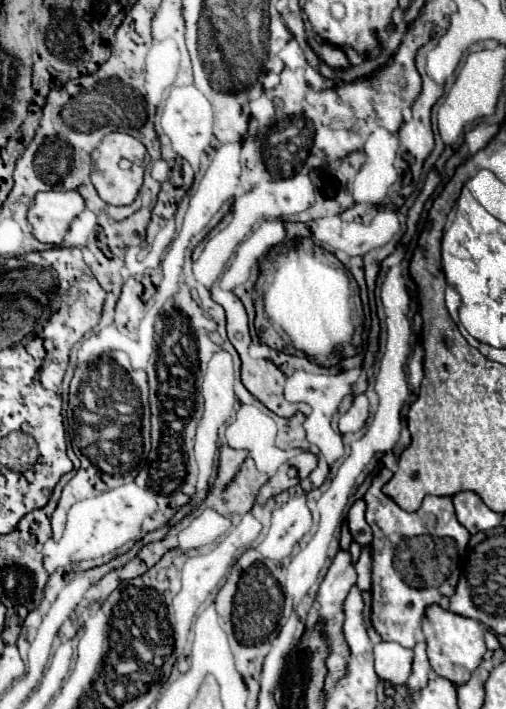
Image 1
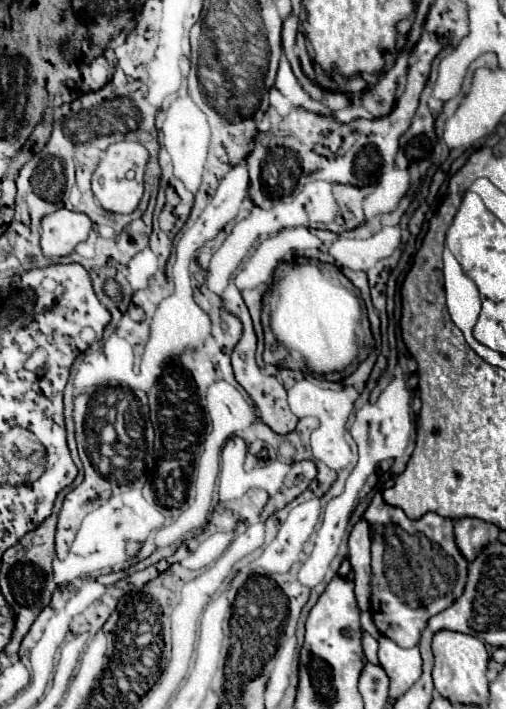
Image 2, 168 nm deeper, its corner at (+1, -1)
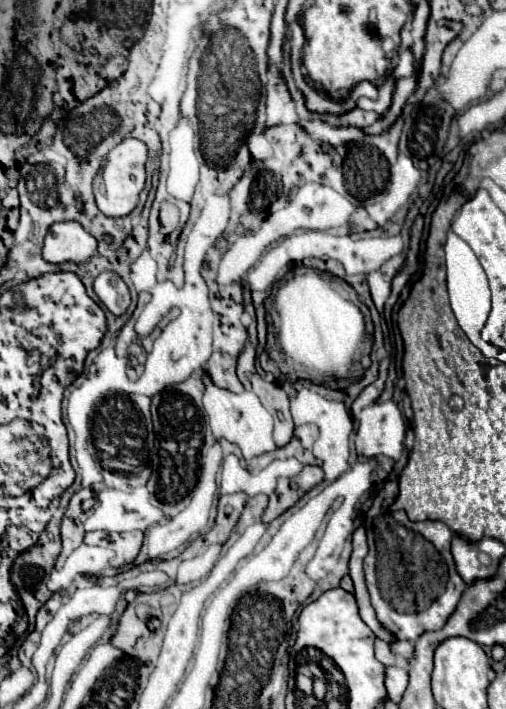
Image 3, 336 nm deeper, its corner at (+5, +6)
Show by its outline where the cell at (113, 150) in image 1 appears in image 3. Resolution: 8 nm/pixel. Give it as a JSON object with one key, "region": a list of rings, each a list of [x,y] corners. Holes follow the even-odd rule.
{"region":[[[135,138],[123,140],[107,154],[103,168],[97,174],[99,180],[93,180],[95,202],[105,216],[127,216],[135,208],[139,192],[145,186],[145,160],[147,160],[147,146]]]}

